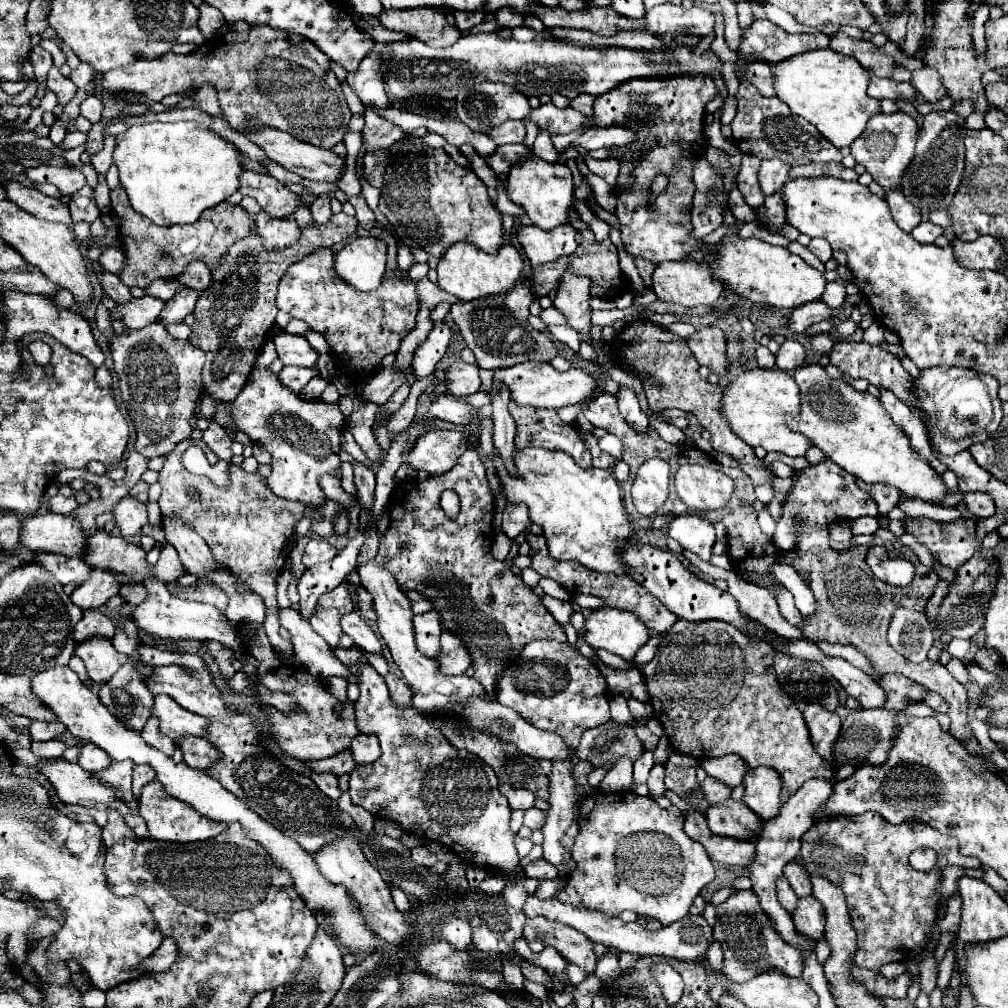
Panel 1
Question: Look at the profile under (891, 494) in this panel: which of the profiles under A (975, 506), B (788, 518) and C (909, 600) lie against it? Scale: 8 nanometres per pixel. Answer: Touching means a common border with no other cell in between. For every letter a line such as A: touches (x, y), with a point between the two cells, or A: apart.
A: apart
B: touches (869, 494)
C: apart

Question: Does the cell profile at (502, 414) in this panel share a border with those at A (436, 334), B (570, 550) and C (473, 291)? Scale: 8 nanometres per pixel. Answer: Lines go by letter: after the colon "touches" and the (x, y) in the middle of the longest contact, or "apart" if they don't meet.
A: apart
B: touches (505, 463)
C: apart

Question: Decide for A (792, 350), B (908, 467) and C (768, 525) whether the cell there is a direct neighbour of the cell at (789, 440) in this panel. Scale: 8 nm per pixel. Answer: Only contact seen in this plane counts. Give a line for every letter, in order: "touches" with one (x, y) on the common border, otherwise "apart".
A: touches (784, 370)
B: touches (796, 414)
C: apart

